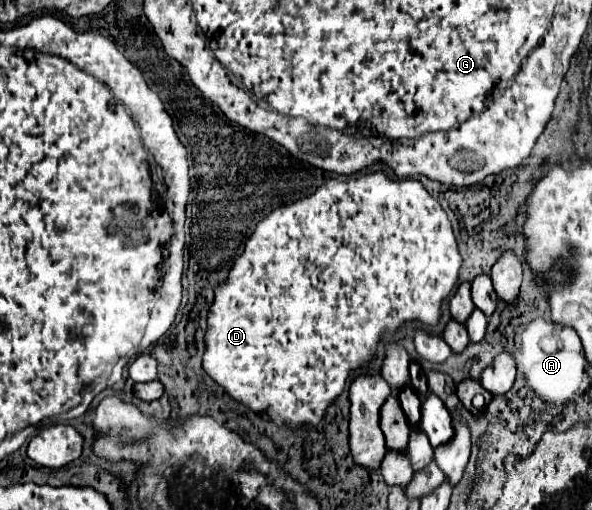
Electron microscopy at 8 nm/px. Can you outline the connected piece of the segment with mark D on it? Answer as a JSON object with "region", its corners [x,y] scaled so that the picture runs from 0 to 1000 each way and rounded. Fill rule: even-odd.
{"region":[[[647,335],[617,339],[590,351],[552,351],[535,375],[515,390],[505,390],[492,402],[458,414],[444,433],[434,437],[427,461],[414,476],[410,500],[404,500],[387,531],[380,555],[363,563],[363,586],[353,602],[350,618],[350,649],[346,649],[346,696],[343,696],[343,727],[373,755],[383,775],[421,798],[434,814],[451,814],[465,833],[485,833],[488,841],[505,837],[535,837],[549,818],[552,802],[566,790],[566,782],[583,763],[583,747],[603,724],[620,724],[630,716],[637,700],[637,680],[647,665],[650,649],[671,649],[688,629],[715,629],[721,645],[731,645],[745,625],[745,594],[765,571],[779,527],[779,500],[772,488],[772,473],[748,414],[745,398],[721,378],[721,371],[701,351],[657,351]],[[657,512],[657,520],[644,520]]]}

